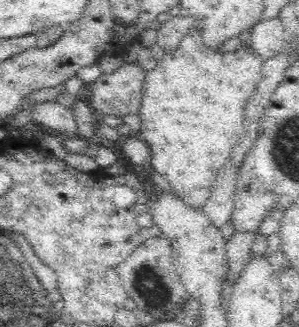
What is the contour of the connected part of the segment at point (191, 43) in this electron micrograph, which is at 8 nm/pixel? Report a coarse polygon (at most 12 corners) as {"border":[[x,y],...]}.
{"border":[[197,26],[143,80],[138,137],[200,209],[265,60]]}

